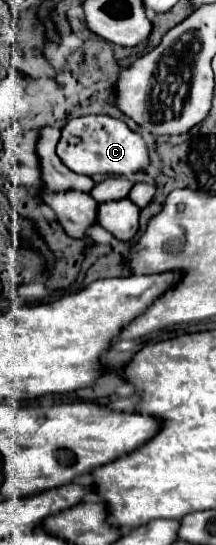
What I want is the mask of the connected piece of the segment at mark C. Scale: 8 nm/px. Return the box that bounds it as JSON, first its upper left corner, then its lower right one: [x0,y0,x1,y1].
[57,115,149,177]

